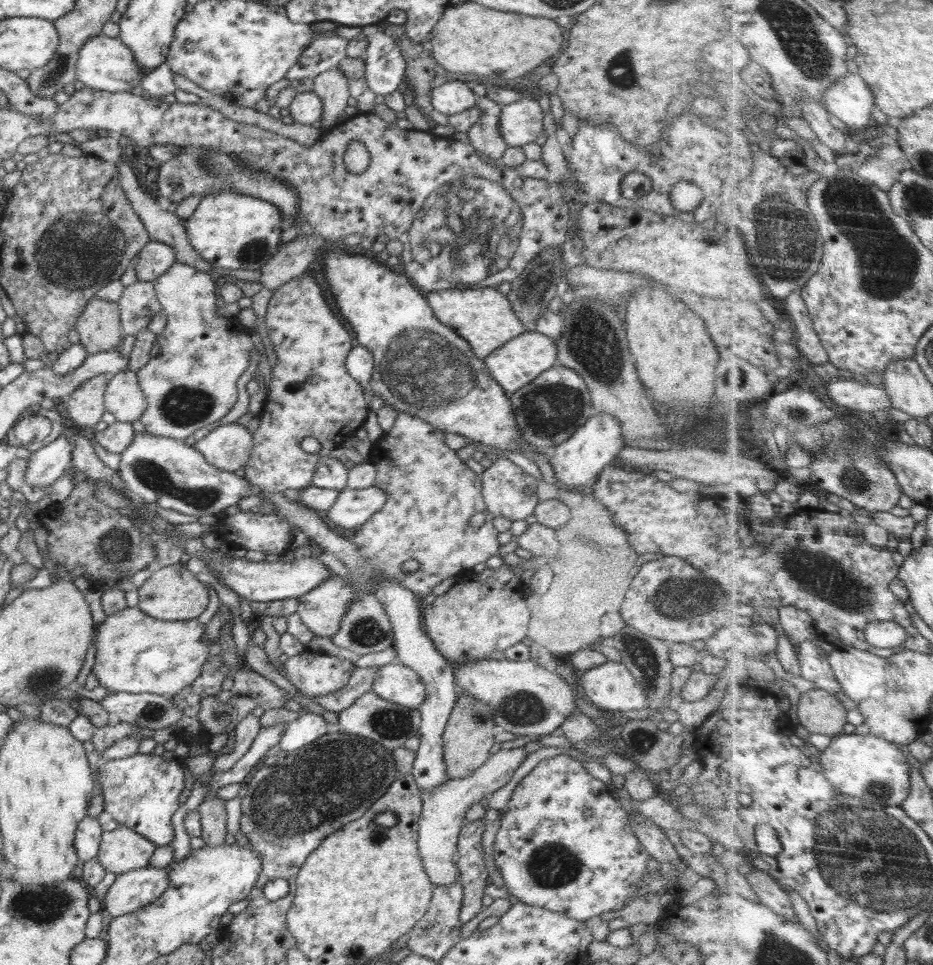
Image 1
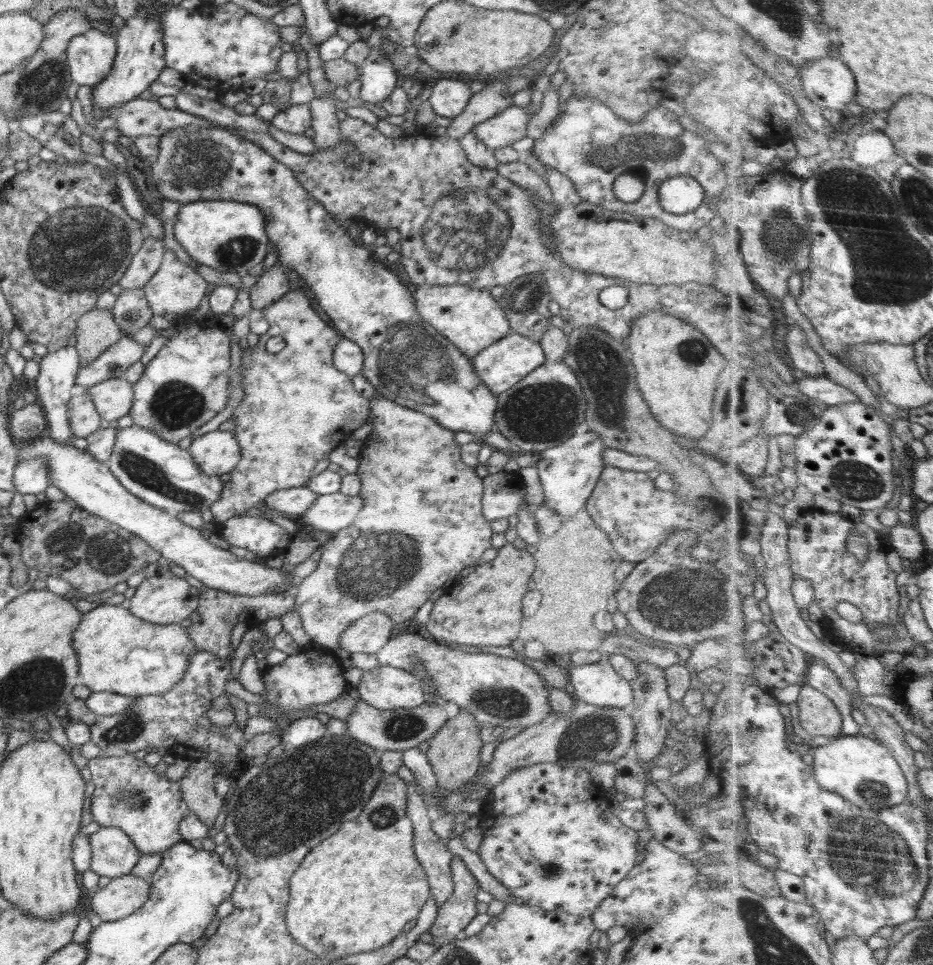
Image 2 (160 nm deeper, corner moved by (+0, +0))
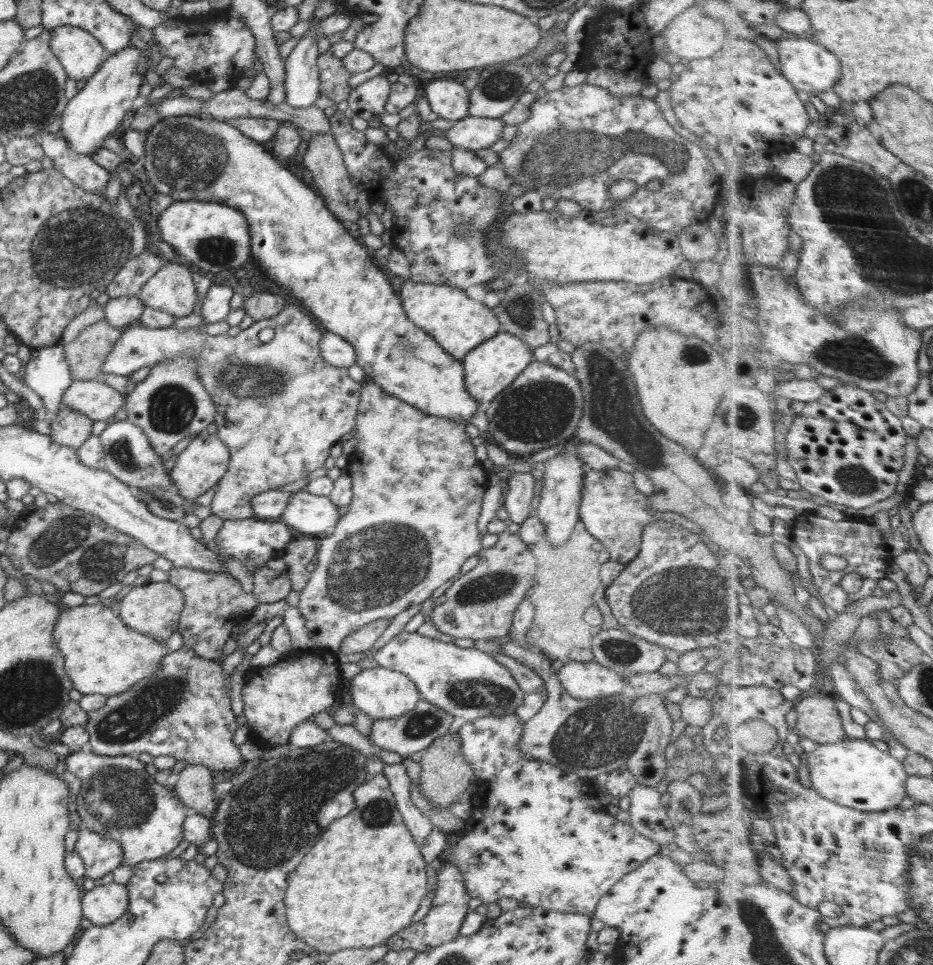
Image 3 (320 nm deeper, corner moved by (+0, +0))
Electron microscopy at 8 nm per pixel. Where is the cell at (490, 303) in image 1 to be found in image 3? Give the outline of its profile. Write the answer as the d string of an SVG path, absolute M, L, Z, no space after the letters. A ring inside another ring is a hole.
M410 279L401 284L398 296L402 299L402 306L406 316L418 328L425 330L447 354L454 359L462 360L470 350L498 333L500 321L493 313L493 309L471 300L462 289L454 287L413 282Z

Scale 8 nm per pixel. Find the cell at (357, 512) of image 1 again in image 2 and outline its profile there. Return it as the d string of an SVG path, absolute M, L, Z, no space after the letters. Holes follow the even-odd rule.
M338 491L318 495L312 506L296 519L302 525L328 533L338 533L353 524L362 506L364 501L360 496L348 497Z

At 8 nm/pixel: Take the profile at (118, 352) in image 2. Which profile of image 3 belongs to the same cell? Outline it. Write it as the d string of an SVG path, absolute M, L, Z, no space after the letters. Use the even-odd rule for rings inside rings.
M298 303L285 305L274 318L254 321L236 336L213 336L194 327L148 328L136 324L124 329L106 357L102 370L103 374L127 377L141 368L152 369L178 355L190 353L192 357L198 357L197 377L207 393L211 394L216 407L213 420L216 435L230 453L228 470L215 487L216 494L210 504L211 514L224 520L244 520L253 517L254 496L296 482L322 468L330 448L344 434L354 431L362 383L354 381L346 368L336 368L322 359L319 340L326 331L319 320L302 311ZM270 327L275 330L274 338L270 342L259 341L258 332Z

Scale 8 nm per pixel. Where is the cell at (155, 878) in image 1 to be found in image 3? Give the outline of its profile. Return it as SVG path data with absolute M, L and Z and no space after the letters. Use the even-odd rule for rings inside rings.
M114 881L104 886L95 886L81 895L83 916L93 925L106 926L118 920L128 906L128 889Z

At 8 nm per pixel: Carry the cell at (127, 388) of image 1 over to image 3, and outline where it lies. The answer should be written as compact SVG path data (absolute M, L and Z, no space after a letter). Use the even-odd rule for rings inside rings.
M102 379L77 380L64 391L61 404L76 409L90 420L106 421L120 410L124 399Z

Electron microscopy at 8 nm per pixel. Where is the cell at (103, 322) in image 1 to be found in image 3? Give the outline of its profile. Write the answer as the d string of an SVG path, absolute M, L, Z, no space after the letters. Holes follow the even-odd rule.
M102 319L87 326L73 341L66 344L64 355L73 380L101 379L102 365L123 331Z

